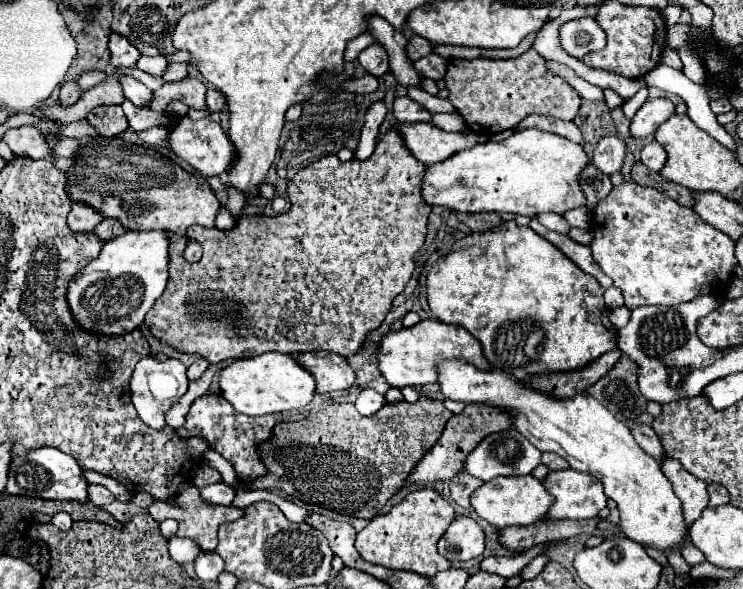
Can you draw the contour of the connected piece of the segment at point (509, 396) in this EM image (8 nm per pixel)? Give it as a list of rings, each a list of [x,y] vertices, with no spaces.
[[[458,360],[442,362],[438,374],[446,398],[464,404],[484,402],[506,408],[512,414],[514,428],[538,450],[554,452],[566,458],[570,468],[596,476],[604,484],[606,496],[618,504],[620,526],[626,538],[660,552],[678,548],[684,542],[688,526],[682,516],[682,502],[672,492],[670,480],[662,474],[660,464],[638,448],[630,428],[616,420],[598,400],[588,394],[576,396],[574,400],[550,400],[550,396],[530,392],[530,388],[522,388],[522,382],[500,372],[482,372]]]

